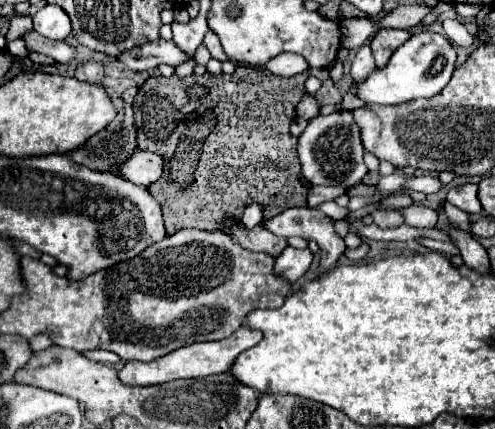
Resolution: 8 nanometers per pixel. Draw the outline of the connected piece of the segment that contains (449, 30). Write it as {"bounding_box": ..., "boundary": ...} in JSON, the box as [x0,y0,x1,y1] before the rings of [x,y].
{"bounding_box":[442,18,474,48],"boundary":[[[448,18],[448,20],[442,22],[442,26],[444,26],[444,30],[446,30],[448,40],[450,40],[454,46],[468,48],[468,46],[474,44],[474,36],[468,34],[468,30],[464,28],[462,22],[458,22],[458,20],[450,20],[450,18]]]}

